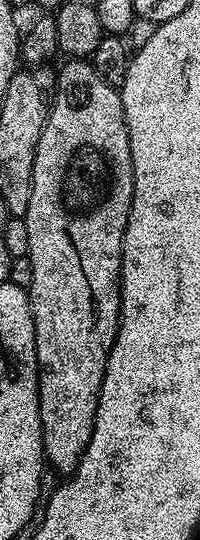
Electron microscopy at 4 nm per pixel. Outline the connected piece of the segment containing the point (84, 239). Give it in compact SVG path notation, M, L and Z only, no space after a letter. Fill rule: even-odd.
M71 59L68 65L58 70L55 79L55 98L51 100L51 110L47 116L45 127L41 131L41 139L37 143L37 151L33 159L33 191L29 195L29 211L26 223L29 227L29 251L27 256L33 263L33 283L29 290L31 314L35 324L35 354L39 364L39 414L41 415L41 431L43 432L43 455L48 466L51 465L59 475L74 473L79 465L81 455L85 455L85 447L95 433L95 412L99 402L101 383L105 379L109 351L115 345L115 336L119 330L119 282L123 272L123 236L131 210L133 199L133 163L129 135L125 123L123 98L120 90L110 85L87 59Z

